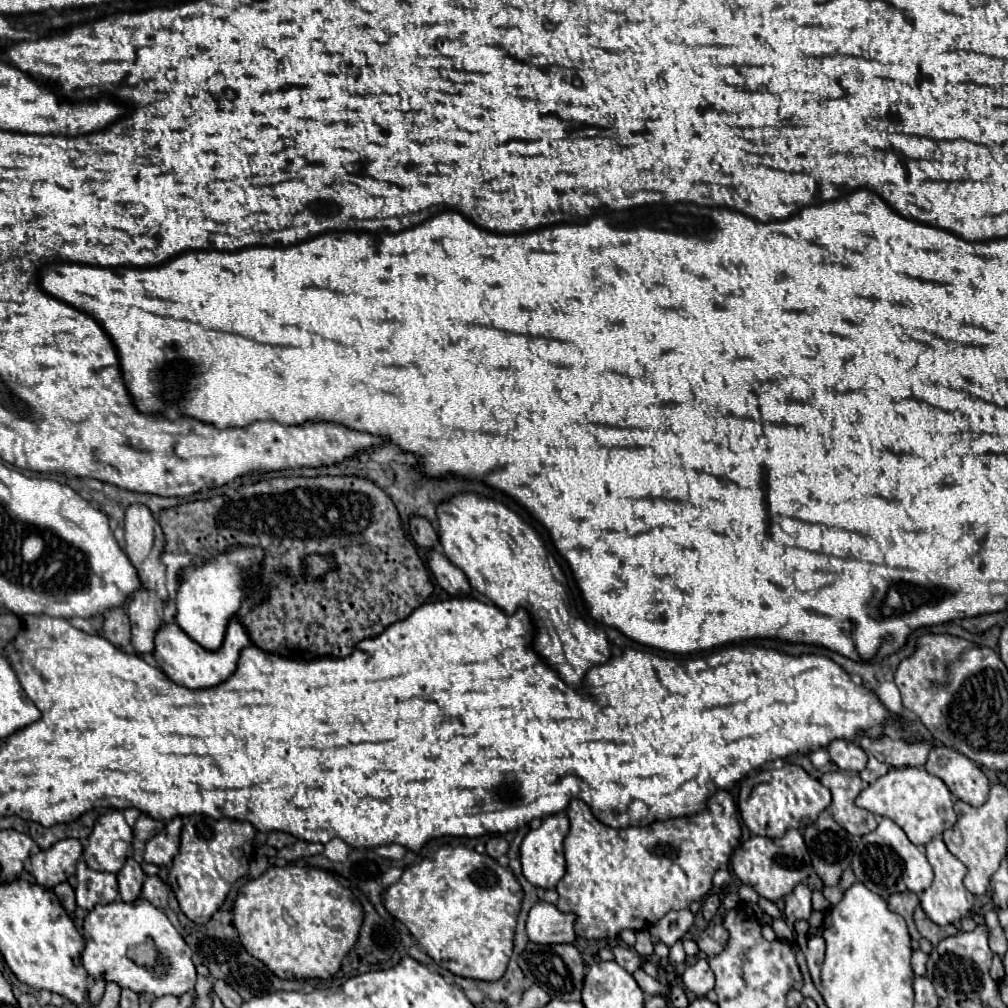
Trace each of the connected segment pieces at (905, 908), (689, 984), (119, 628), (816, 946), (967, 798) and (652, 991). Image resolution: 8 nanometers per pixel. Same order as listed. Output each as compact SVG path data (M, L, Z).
M894 893L890 899L888 899L888 907L890 907L890 911L894 911L894 913L898 913L898 915L902 915L904 917L904 921L906 921L906 925L908 925L908 929L910 929L910 937L912 939L920 939L920 933L916 931L916 925L914 925L914 921L912 921L912 913L914 913L914 909L916 909L916 905L918 905L920 901L918 901L918 897L914 895L914 893Z
M704 957L696 959L696 963L686 967L682 981L684 981L686 989L690 989L698 997L704 997L710 989L714 989L714 973L708 967L708 961Z
M126 605L110 609L104 615L104 623L102 623L102 635L116 647L124 647L130 643L130 619L124 609Z
M810 937L808 939L808 951L806 951L806 961L810 975L816 985L820 985L820 969L824 963L824 953L826 953L826 943L822 937Z
M934 747L928 755L926 771L940 777L952 795L972 807L980 807L988 797L988 777L974 761L968 761L968 757L954 749Z
M642 969L634 971L634 977L646 995L668 995L668 989L662 983L658 983L656 979L652 979L650 975L646 975Z

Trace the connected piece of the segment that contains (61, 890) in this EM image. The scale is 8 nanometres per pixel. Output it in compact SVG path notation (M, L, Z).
M64 881L64 883L58 883L54 887L54 893L56 897L60 899L60 903L64 905L64 909L68 909L68 913L72 913L76 909L76 899L74 899L74 889Z

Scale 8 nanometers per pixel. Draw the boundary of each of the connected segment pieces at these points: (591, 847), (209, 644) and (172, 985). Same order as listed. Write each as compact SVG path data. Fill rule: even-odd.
M724 789L716 791L704 811L694 817L676 817L666 821L654 821L646 827L628 827L618 831L620 839L614 839L614 829L600 823L590 807L572 799L568 805L570 831L564 839L564 857L566 857L566 875L560 879L556 891L560 895L556 907L562 913L574 913L574 929L580 939L612 939L624 929L648 929L660 921L672 909L686 909L692 901L704 899L712 889L712 877L716 869L726 869L732 851L740 843L740 821L738 809L732 795Z
M234 547L228 553L218 555L218 559L208 561L202 567L186 567L180 571L184 581L178 585L176 593L176 621L182 631L186 631L204 649L218 649L222 645L226 625L232 615L238 613L240 601L244 597L244 581L248 573L262 563L264 553L252 547Z
M138 897L132 903L114 901L96 905L84 919L86 945L82 951L82 965L92 979L114 981L122 989L134 993L148 993L152 997L184 995L194 989L196 969L190 959L190 949L176 927L168 921L162 909ZM152 945L158 949L156 965L142 959L152 959Z

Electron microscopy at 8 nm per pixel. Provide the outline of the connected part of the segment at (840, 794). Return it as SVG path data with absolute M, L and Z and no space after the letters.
M832 771L820 777L820 783L830 789L830 813L834 821L852 835L866 835L876 829L876 819L870 811L856 807L854 799L862 791L862 779L846 771Z

